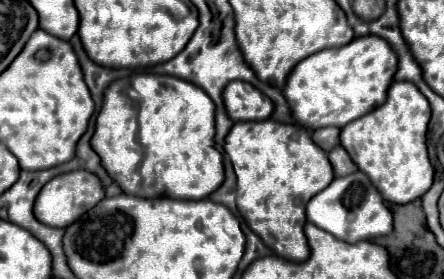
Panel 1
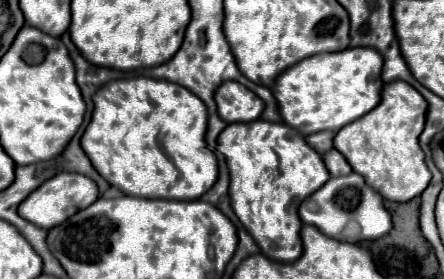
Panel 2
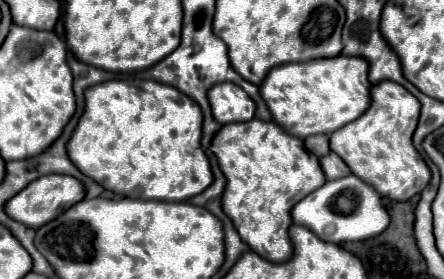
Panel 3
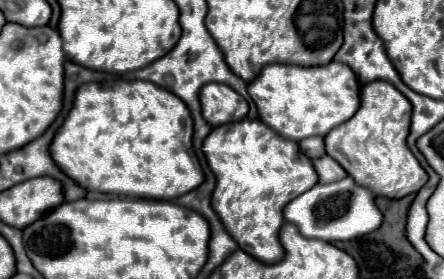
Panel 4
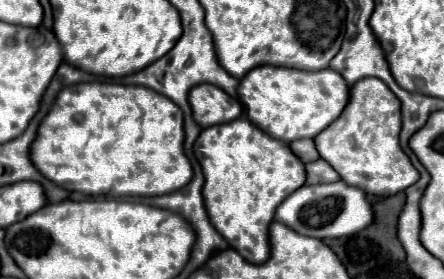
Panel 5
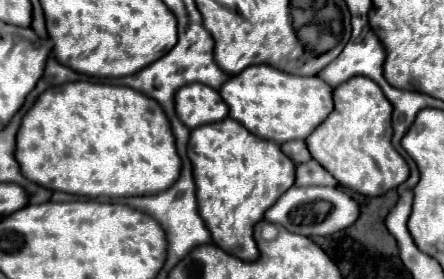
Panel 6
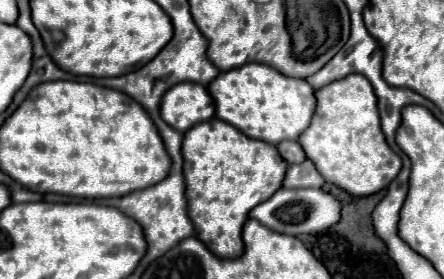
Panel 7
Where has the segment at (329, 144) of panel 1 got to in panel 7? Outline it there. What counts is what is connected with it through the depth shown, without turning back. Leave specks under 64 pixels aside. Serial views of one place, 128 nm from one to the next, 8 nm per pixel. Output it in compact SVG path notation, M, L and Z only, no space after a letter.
M284 140L278 144L278 152L280 156L288 162L288 164L298 164L306 160L306 154L302 150L302 146L296 140Z

